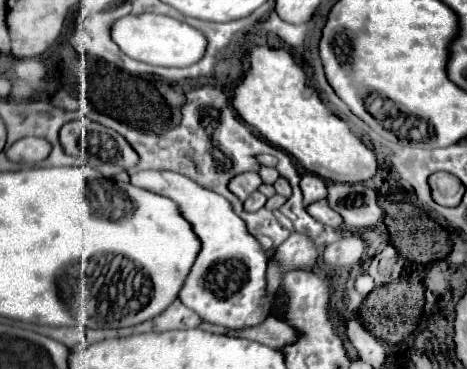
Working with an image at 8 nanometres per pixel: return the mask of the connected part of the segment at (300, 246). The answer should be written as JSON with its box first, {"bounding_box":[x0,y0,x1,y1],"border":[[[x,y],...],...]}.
{"bounding_box":[268,233,318,295],"border":[[[292,233],[282,245],[276,247],[268,263],[268,293],[276,295],[286,273],[290,271],[312,271],[318,259],[318,251],[310,237],[302,233]]]}

